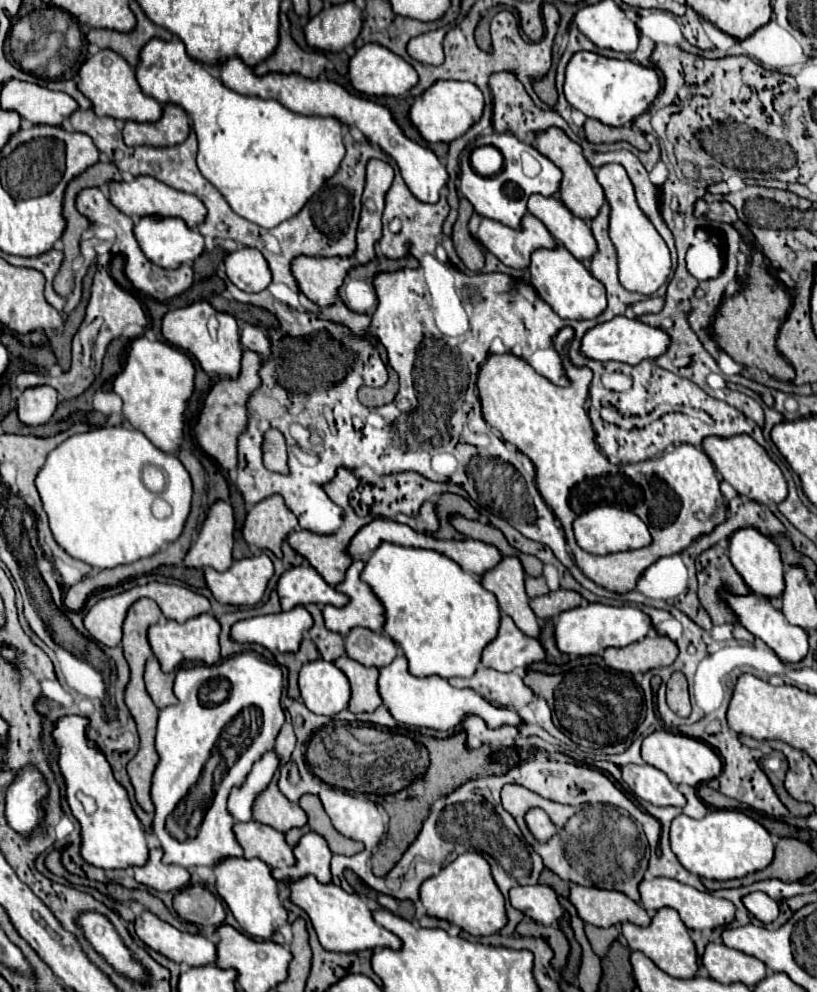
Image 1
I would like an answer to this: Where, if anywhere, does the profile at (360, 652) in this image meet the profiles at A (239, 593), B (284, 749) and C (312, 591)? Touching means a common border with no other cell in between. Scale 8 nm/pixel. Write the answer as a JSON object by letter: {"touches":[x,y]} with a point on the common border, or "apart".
{"A":"apart","B":"apart","C":"apart"}

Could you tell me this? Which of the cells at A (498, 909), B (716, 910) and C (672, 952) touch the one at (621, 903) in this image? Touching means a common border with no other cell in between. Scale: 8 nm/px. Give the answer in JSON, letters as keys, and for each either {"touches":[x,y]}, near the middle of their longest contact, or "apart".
{"A":"apart","B":{"touches":[645,909]},"C":{"touches":[637,924]}}

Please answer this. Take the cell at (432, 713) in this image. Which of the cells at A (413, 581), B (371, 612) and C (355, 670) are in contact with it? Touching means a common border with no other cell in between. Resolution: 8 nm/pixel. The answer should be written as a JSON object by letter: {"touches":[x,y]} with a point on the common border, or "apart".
{"A":{"touches":[419,676]},"B":"apart","C":{"touches":[378,687]}}

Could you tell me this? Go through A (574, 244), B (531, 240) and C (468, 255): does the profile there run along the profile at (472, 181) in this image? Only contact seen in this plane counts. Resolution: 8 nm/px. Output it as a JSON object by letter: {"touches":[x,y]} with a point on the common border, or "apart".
{"A":{"touches":[539,194]},"B":{"touches":[506,224]},"C":{"touches":[470,203]}}

